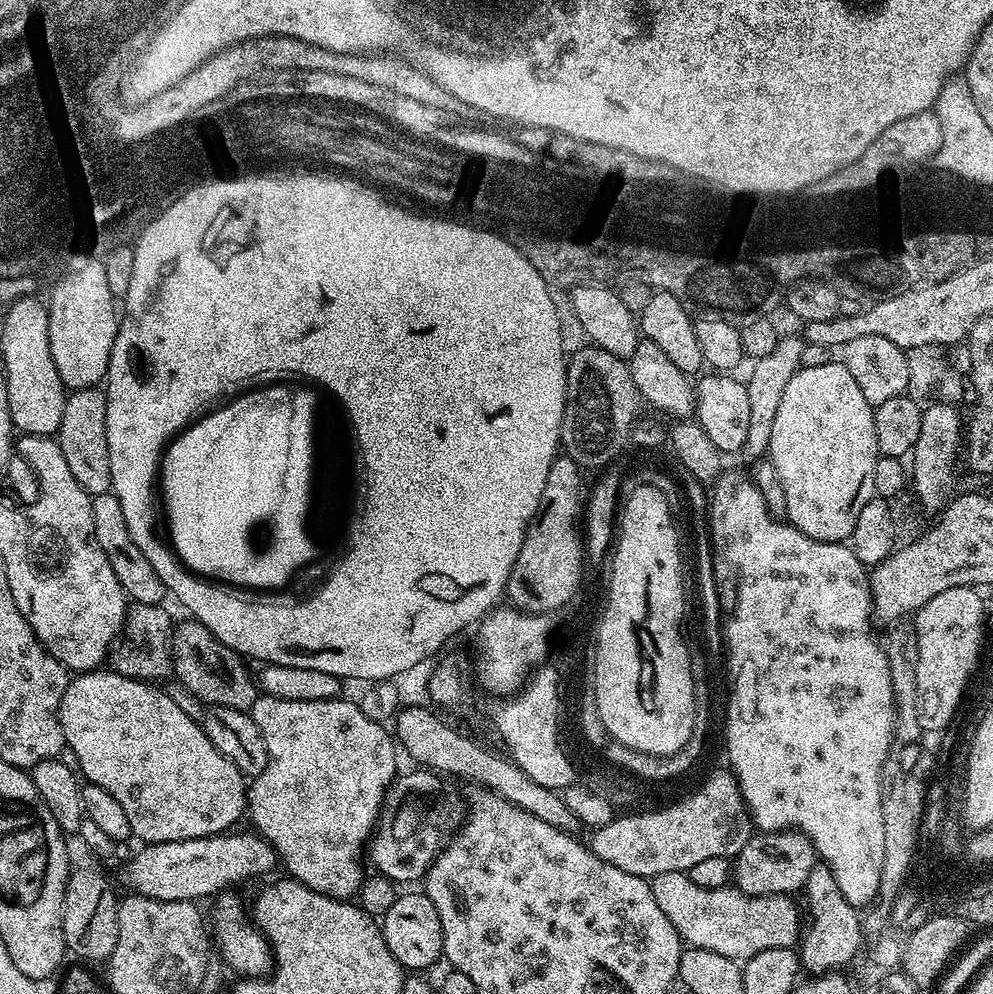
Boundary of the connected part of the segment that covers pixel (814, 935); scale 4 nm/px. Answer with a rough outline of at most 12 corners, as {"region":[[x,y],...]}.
{"region":[[817,861],[804,887],[812,922],[798,955],[812,974],[861,951],[859,909]]}

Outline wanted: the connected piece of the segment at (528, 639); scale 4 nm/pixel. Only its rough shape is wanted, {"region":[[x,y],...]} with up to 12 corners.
{"region":[[493,608],[475,632],[474,680],[519,692],[550,656],[544,620]]}

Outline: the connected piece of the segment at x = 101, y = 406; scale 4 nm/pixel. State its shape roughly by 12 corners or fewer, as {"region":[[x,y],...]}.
{"region":[[103,387],[67,393],[58,439],[91,497],[113,491]]}

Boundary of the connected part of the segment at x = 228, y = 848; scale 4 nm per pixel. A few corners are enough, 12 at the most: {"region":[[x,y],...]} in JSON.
{"region":[[255,831],[144,844],[131,891],[215,898],[277,867]]}

